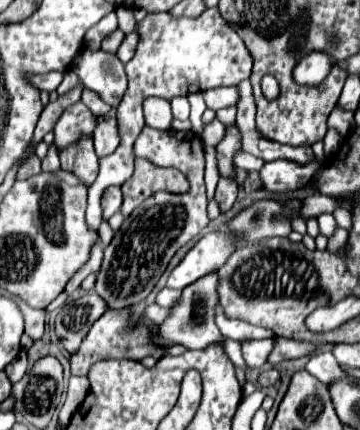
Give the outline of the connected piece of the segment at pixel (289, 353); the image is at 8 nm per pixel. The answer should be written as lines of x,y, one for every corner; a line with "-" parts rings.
275,335
273,337
273,349
269,355
269,363
279,365
279,363
289,361
289,359
299,359
299,357
311,355
315,349
317,349
315,343
297,341
297,339
283,339
283,337

